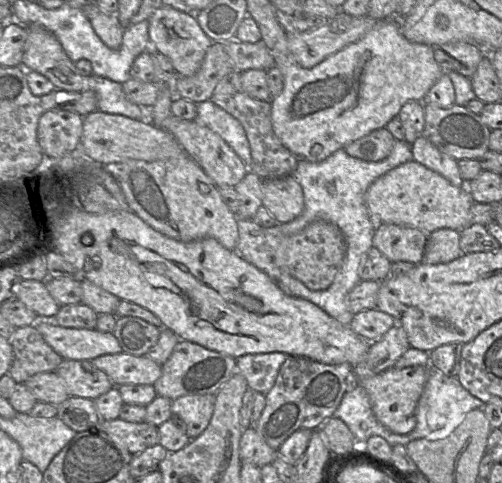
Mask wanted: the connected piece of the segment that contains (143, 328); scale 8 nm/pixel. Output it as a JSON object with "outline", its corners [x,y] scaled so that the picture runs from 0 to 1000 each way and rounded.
{"outline":[[[233,654],[223,689],[235,704],[243,729],[283,737],[315,706],[319,677],[275,656]]]}

